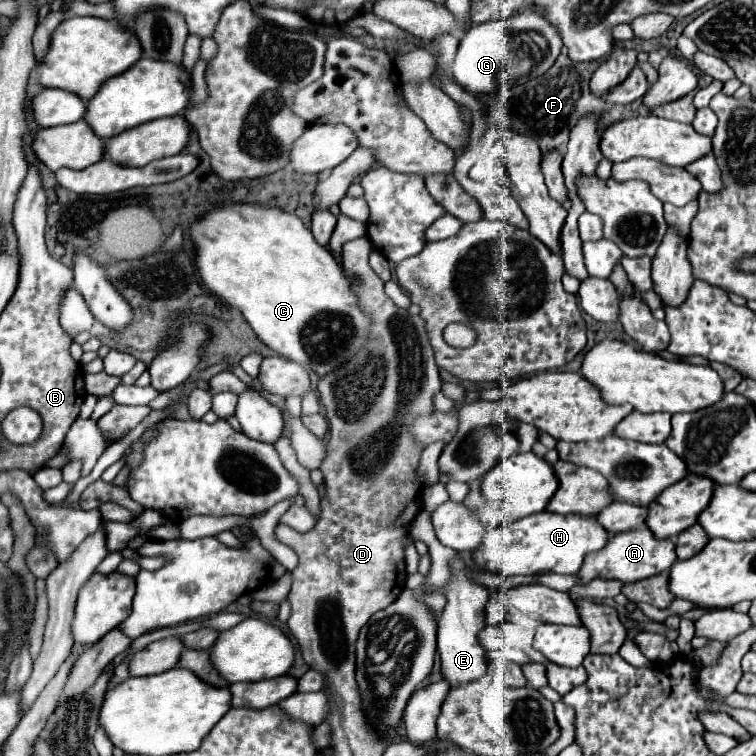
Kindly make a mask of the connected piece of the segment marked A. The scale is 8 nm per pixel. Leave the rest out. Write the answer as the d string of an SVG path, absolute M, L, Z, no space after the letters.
M645 528L627 530L621 534L611 536L609 544L601 552L593 552L585 558L581 572L577 574L581 578L581 584L587 584L593 578L615 578L623 584L637 582L641 578L649 578L655 574L661 574L663 570L669 570L669 566L677 560L675 554L675 542L673 540L657 540L653 532Z

